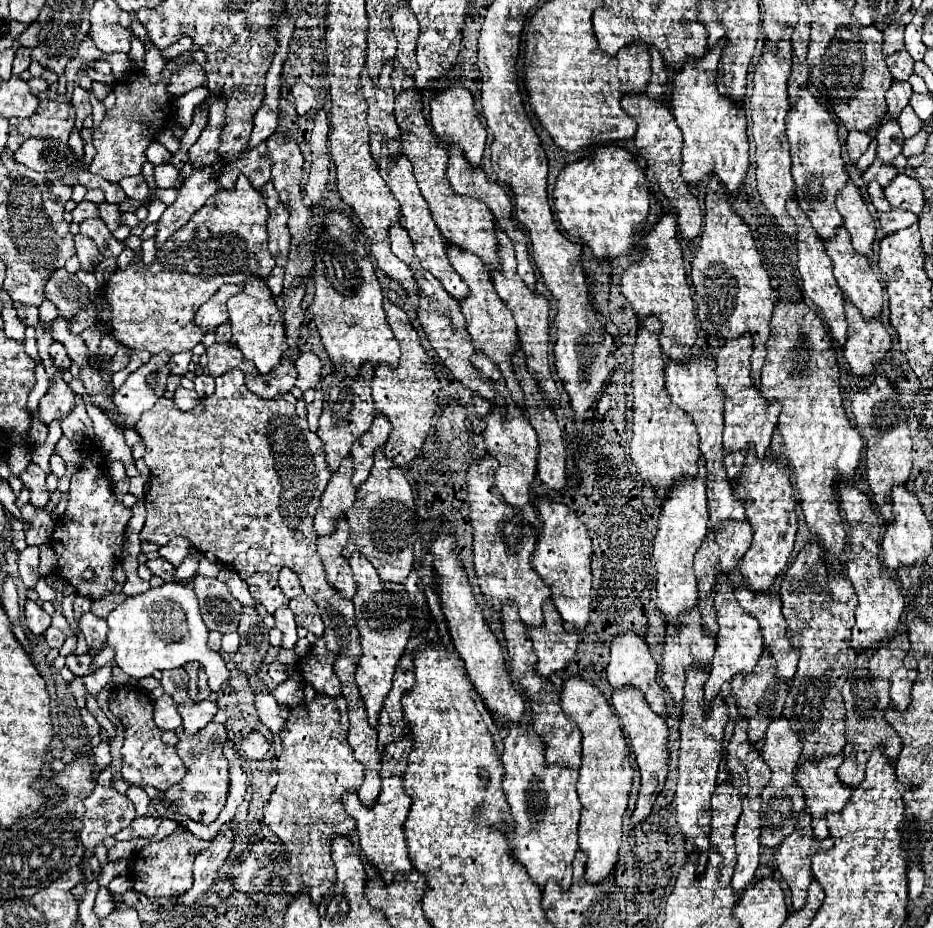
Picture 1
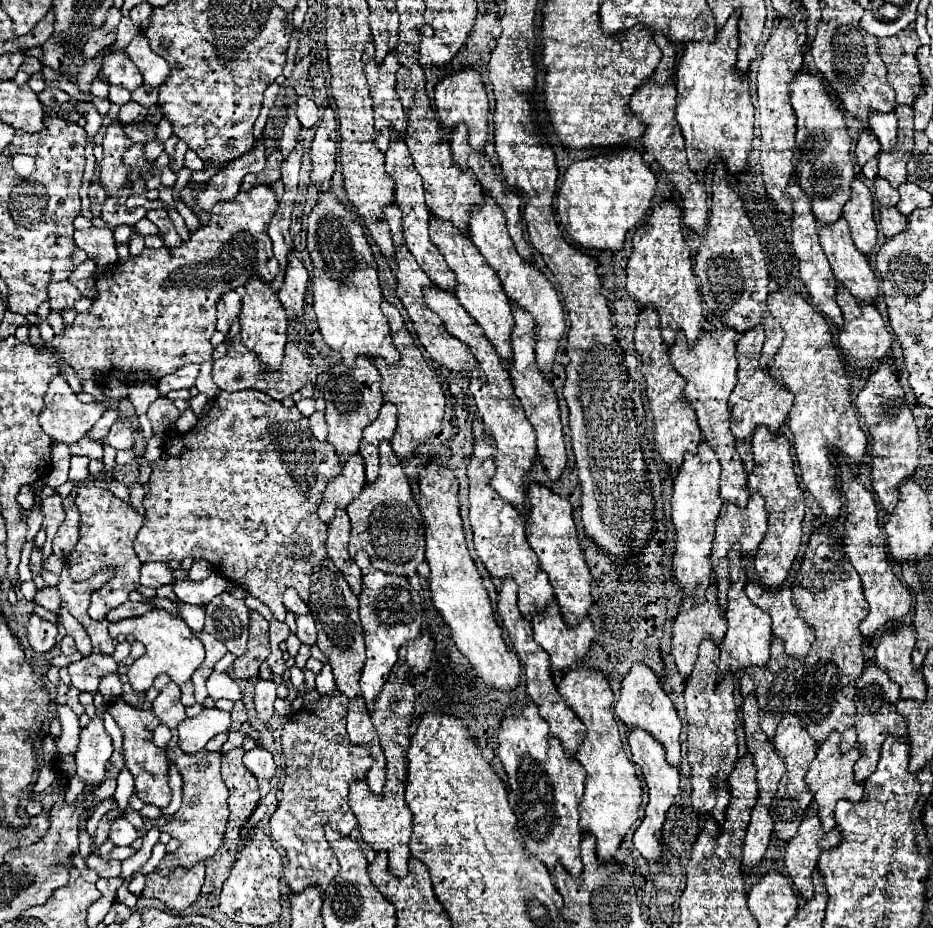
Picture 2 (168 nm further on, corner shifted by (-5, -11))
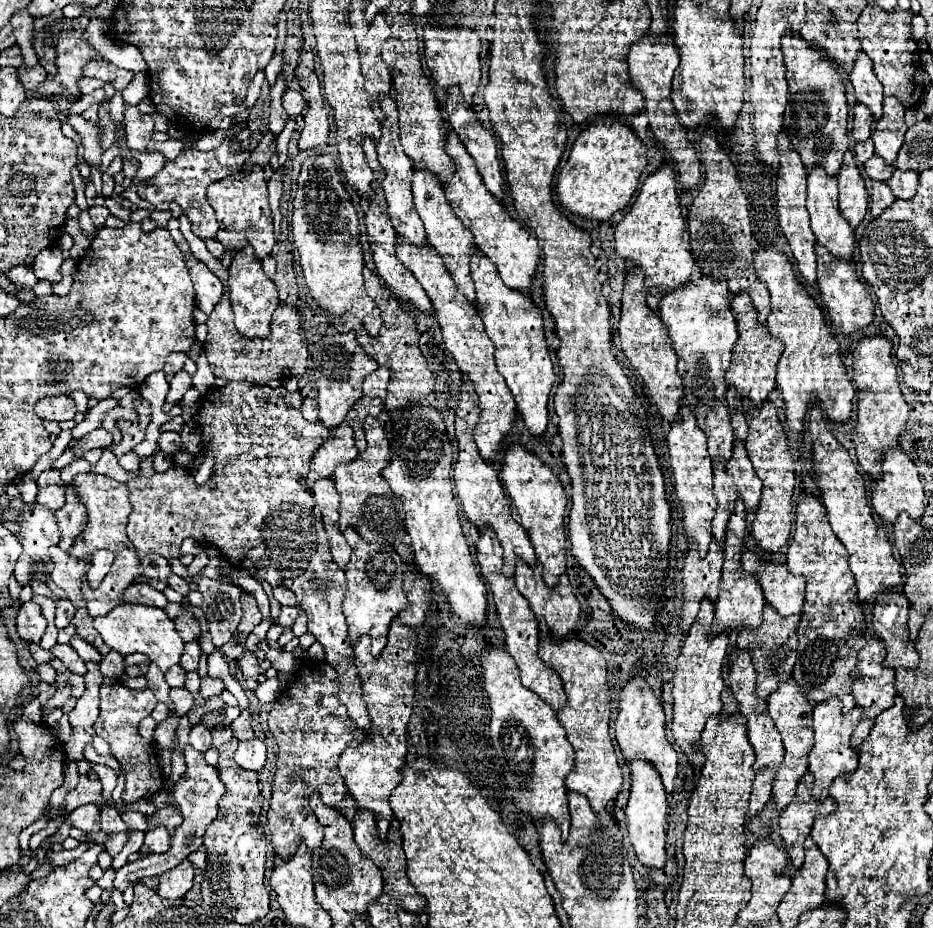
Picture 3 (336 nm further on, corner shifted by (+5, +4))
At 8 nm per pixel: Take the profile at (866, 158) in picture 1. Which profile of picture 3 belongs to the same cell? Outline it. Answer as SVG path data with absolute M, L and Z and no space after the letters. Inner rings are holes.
M865 140L865 142L861 142L861 144L855 146L855 158L857 158L861 164L867 162L873 154L875 154L875 152L873 152L873 140Z

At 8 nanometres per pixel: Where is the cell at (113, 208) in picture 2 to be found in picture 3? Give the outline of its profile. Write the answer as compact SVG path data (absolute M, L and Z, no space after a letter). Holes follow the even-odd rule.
M93 206L93 208L89 208L89 214L91 214L93 224L97 228L101 228L101 226L105 226L105 220L109 216L109 210L107 210L107 206Z

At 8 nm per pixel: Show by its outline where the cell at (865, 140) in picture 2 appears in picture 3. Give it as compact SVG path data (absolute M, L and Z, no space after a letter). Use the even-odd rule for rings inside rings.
M857 104L855 114L853 114L853 140L863 142L871 136L873 130L873 114L867 106Z

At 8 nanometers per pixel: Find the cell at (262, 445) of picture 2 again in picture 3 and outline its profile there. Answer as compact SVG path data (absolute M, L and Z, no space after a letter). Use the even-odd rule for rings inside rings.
M229 382L225 388L211 390L203 400L199 408L199 432L203 448L209 448L215 456L211 478L205 486L197 488L193 476L185 468L171 466L163 474L129 480L129 498L133 506L127 524L129 540L133 542L139 556L155 552L171 560L179 556L179 548L185 538L195 538L197 542L219 548L221 558L225 558L235 568L245 570L257 582L267 580L273 588L285 586L293 590L299 606L309 616L309 632L315 634L317 642L321 642L325 648L325 662L331 664L339 674L339 700L347 706L349 718L367 732L371 728L371 720L367 716L365 702L361 700L361 678L355 666L355 654L353 646L349 644L347 622L341 610L347 582L343 570L331 558L321 510L317 508L305 484L311 458L315 450L329 438L329 428L325 428L321 422L311 424L301 416L299 392L291 394L283 386L269 388L253 386L249 382Z

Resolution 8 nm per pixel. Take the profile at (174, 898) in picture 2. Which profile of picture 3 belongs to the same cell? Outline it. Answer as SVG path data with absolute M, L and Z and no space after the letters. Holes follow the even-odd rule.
M183 860L173 870L159 876L157 894L165 899L178 899L193 886L193 866L189 860Z

